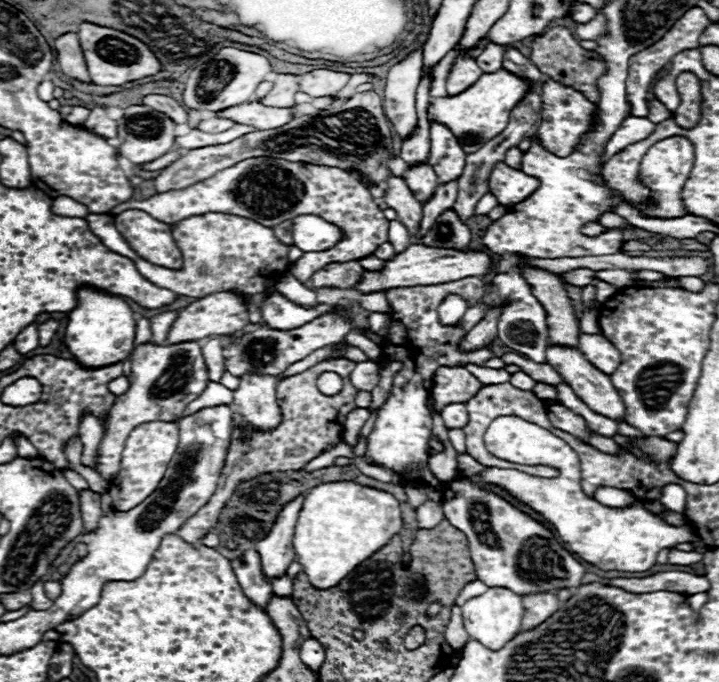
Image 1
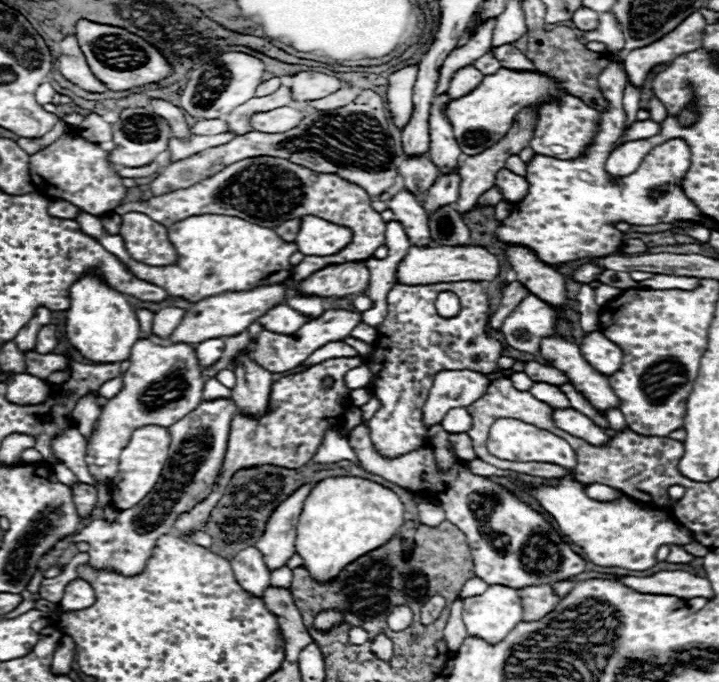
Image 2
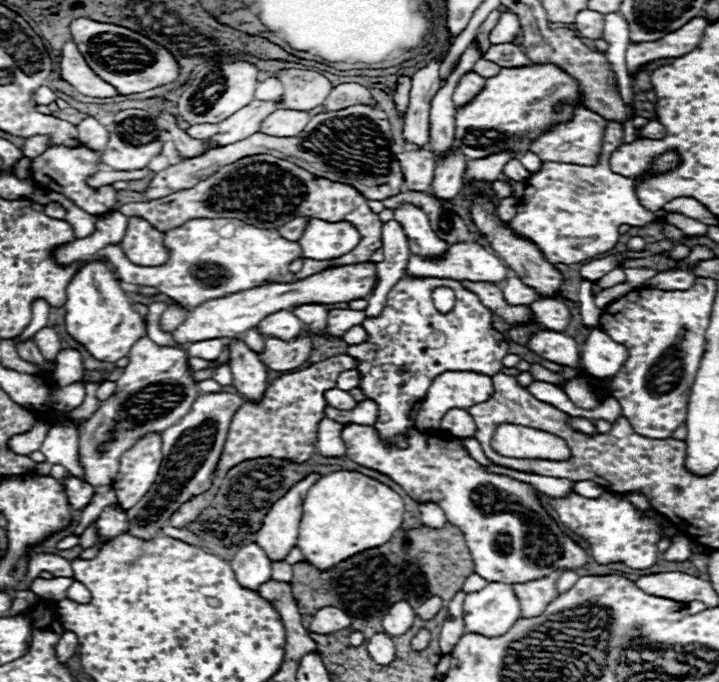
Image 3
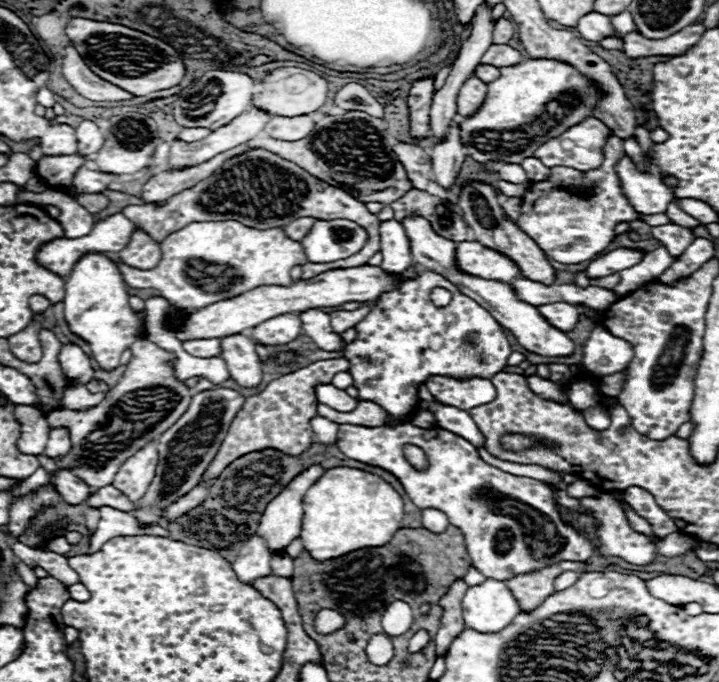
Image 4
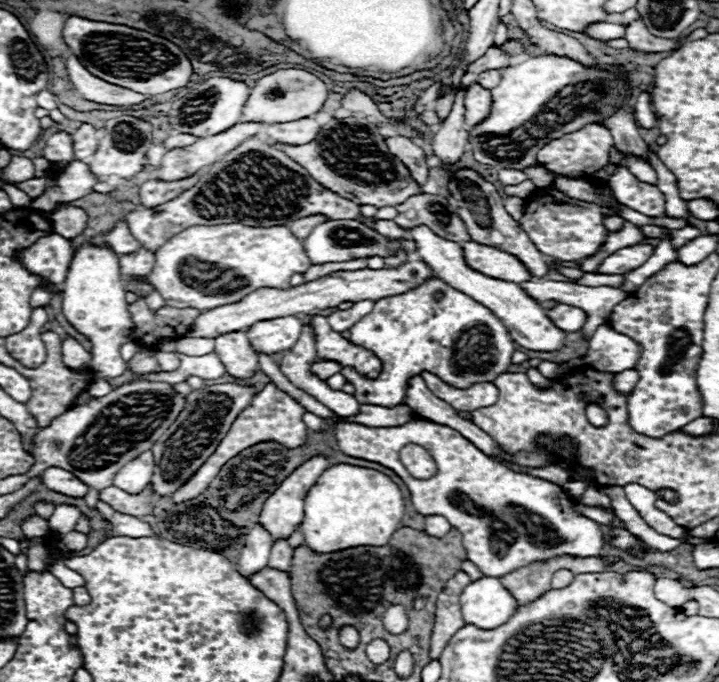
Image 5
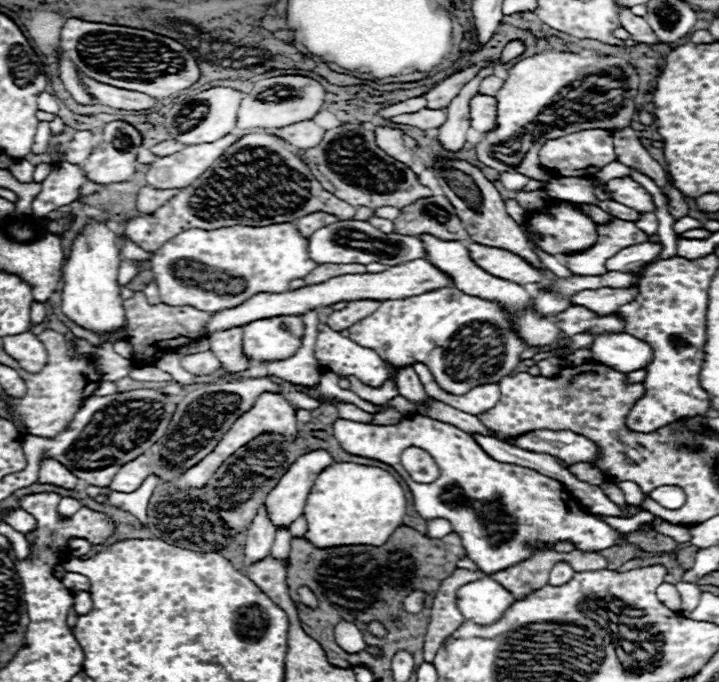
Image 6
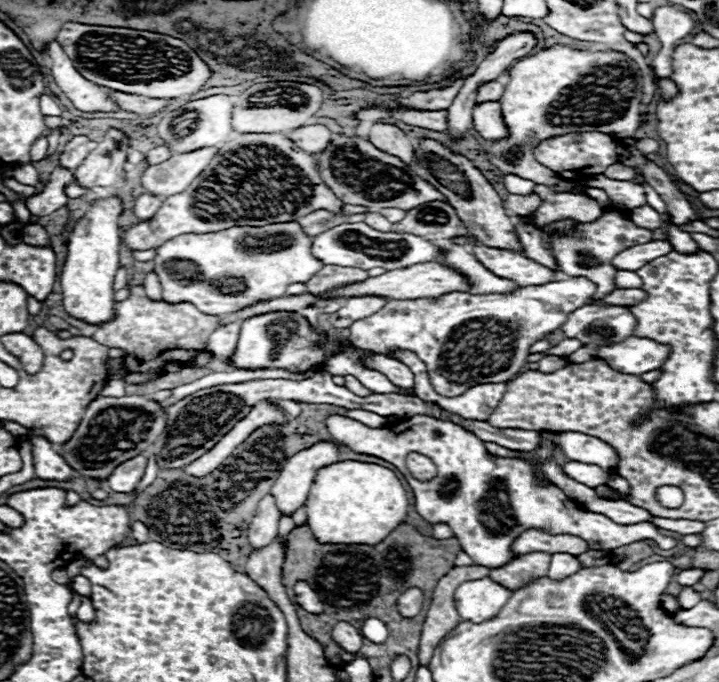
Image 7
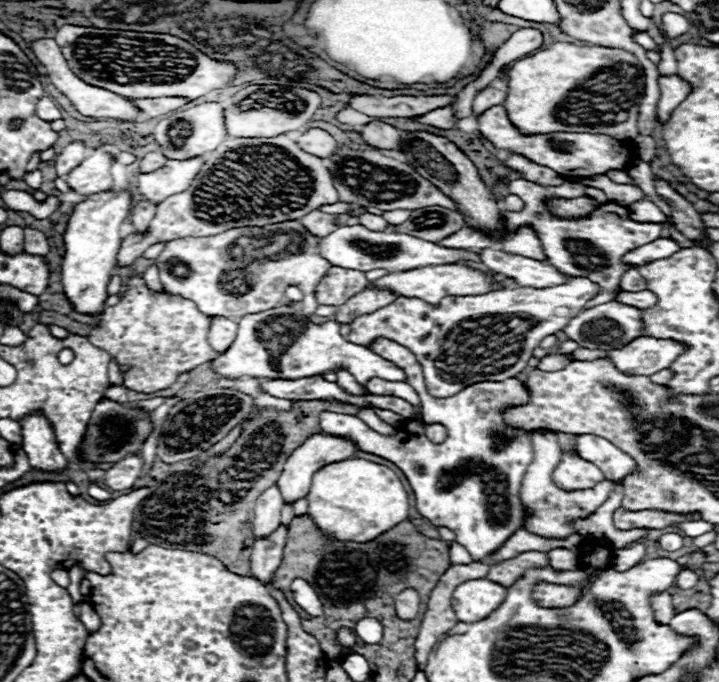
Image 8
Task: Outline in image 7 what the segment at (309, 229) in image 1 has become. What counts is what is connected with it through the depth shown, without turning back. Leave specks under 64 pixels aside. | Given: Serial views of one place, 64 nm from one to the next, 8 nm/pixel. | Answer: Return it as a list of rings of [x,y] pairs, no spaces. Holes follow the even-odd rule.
[[[356,222],[356,224],[340,224],[320,236],[314,236],[312,254],[324,264],[332,264],[332,266],[352,266],[352,268],[362,268],[362,270],[380,266],[386,270],[396,270],[396,268],[408,268],[412,264],[428,262],[428,260],[438,262],[442,250],[436,244],[414,234],[378,232],[366,226],[364,222]]]

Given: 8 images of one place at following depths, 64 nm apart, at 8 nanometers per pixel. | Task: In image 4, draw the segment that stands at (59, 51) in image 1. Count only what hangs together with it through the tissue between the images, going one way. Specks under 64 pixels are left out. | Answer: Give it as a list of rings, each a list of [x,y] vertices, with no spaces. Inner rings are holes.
[[[68,46],[64,50],[62,72],[64,72],[64,78],[74,86],[74,90],[88,100],[120,102],[120,100],[132,100],[134,98],[134,94],[124,92],[122,88],[116,88],[114,84],[108,84],[106,80],[98,78],[92,70],[88,70],[82,56],[72,46]]]

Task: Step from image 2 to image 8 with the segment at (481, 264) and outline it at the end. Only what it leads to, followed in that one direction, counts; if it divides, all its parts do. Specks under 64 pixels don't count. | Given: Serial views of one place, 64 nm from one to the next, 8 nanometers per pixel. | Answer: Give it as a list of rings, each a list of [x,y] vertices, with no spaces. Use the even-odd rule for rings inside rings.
[[[484,248],[480,250],[480,258],[488,270],[508,276],[516,280],[518,286],[526,286],[526,288],[532,288],[532,286],[550,288],[556,284],[564,284],[570,278],[562,274],[558,268],[554,268],[552,264],[526,258],[526,256],[518,256],[518,254],[508,254],[502,250]]]

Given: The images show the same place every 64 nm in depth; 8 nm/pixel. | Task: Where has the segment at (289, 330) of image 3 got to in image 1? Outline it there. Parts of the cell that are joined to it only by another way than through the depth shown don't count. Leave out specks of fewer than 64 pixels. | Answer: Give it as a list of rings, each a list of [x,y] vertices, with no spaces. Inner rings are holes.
[[[280,292],[270,294],[262,302],[260,310],[262,310],[262,320],[268,324],[268,328],[276,328],[276,330],[292,330],[292,328],[306,324],[308,320],[314,320],[316,316],[334,312],[334,308],[326,304],[320,304],[316,308],[296,306],[294,302],[286,300]]]

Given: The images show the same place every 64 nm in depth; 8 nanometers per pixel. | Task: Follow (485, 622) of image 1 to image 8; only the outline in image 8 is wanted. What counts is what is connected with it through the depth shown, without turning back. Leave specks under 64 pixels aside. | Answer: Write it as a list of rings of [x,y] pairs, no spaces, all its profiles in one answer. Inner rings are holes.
[[[468,580],[452,592],[452,610],[460,622],[478,622],[490,616],[504,600],[506,588],[486,580]]]

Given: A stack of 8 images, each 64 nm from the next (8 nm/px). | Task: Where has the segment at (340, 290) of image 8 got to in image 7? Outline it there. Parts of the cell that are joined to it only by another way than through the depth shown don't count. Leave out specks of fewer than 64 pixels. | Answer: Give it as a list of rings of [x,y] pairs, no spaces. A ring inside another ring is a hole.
[[[324,266],[316,278],[308,282],[308,292],[312,294],[326,294],[332,288],[340,288],[346,284],[354,284],[366,280],[368,272],[358,268],[342,268],[342,266]]]

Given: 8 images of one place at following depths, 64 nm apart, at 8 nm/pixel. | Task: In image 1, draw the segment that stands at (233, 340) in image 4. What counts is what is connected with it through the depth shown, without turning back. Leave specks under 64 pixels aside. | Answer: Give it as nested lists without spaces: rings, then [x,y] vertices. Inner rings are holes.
[[[244,374],[240,376],[240,386],[234,390],[232,408],[240,412],[246,422],[256,428],[270,430],[280,424],[280,406],[276,402],[274,376],[264,374]]]

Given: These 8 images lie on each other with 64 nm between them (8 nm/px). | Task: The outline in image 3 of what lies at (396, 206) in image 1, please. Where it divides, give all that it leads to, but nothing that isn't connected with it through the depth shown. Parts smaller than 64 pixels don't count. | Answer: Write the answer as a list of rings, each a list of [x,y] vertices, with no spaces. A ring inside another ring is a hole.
[[[402,204],[398,210],[394,210],[394,218],[402,224],[408,240],[412,254],[424,256],[424,258],[440,258],[448,250],[448,244],[432,232],[430,222],[426,214],[410,204]]]

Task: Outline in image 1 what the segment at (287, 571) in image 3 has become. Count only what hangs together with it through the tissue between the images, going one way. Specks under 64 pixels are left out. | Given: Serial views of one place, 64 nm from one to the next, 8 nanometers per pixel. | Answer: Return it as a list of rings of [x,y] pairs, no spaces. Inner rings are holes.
[[[288,574],[278,576],[278,578],[272,580],[272,586],[274,586],[274,594],[278,594],[278,596],[290,596],[290,592],[292,592],[292,578]]]

